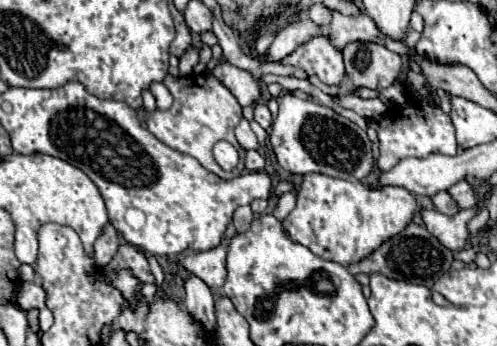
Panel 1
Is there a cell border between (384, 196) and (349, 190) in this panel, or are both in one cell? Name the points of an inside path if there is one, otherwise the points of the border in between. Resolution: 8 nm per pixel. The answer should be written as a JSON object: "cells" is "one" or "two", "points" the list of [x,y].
{"cells":"one","points":[[373,208]]}

